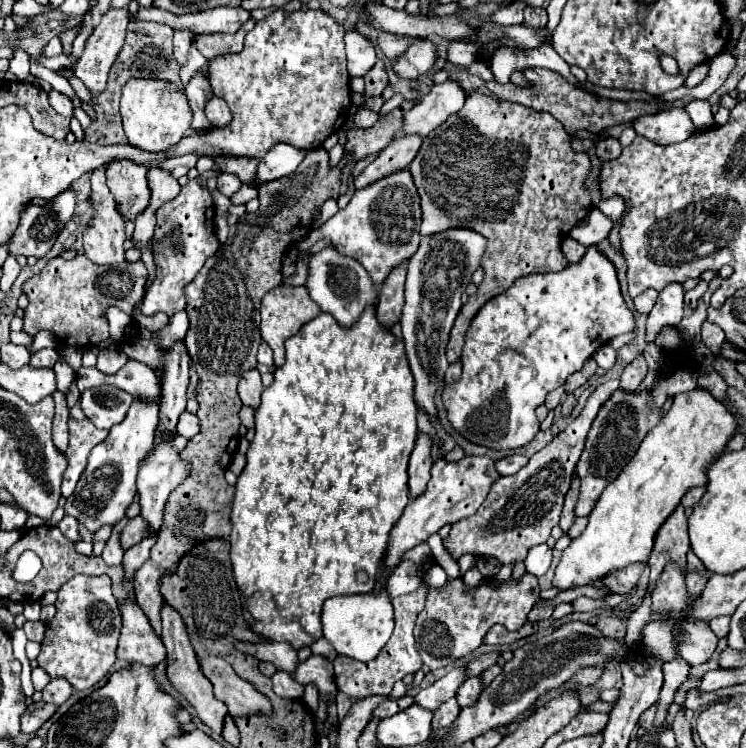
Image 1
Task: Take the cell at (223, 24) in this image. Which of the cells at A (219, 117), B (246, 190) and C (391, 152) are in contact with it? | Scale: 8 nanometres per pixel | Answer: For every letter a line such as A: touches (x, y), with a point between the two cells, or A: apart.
A: apart
B: apart
C: apart

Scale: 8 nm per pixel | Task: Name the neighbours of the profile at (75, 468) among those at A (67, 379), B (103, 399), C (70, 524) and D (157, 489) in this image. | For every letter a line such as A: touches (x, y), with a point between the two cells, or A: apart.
A: apart
B: touches (95, 425)
C: apart
D: apart

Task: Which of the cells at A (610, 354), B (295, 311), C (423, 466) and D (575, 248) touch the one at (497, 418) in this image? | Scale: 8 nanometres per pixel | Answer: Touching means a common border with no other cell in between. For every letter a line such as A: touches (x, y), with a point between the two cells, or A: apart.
A: touches (599, 348)
B: apart
C: apart
D: touches (580, 258)

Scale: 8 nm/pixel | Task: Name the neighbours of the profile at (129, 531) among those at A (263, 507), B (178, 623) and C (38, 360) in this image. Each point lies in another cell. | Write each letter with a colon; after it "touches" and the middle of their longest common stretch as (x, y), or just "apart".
A: apart
B: apart
C: apart

